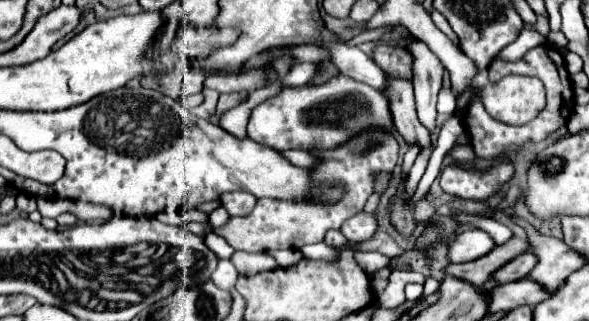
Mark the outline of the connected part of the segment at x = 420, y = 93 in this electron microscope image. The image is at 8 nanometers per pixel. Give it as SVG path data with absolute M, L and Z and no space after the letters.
M413 42L409 46L409 52L415 56L415 64L413 64L415 82L413 82L413 86L415 86L417 116L419 116L419 122L429 132L433 132L435 124L437 124L435 102L437 102L437 94L441 90L445 68L439 62L439 58L423 42Z

